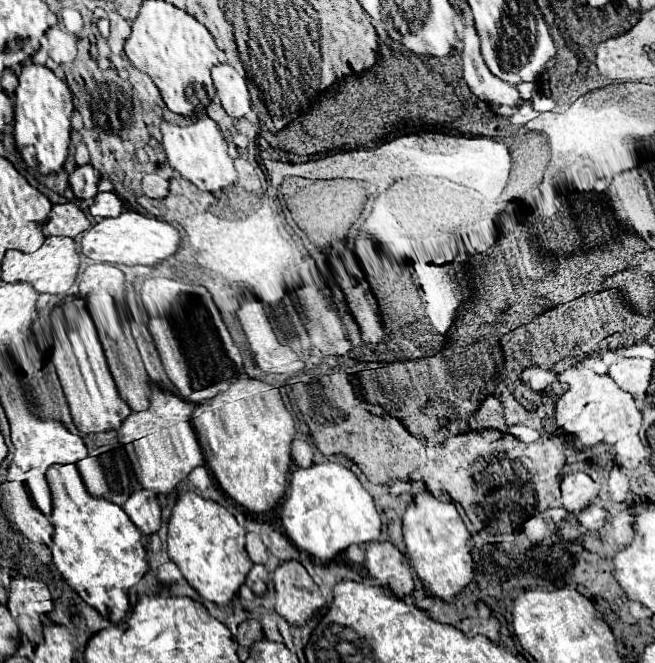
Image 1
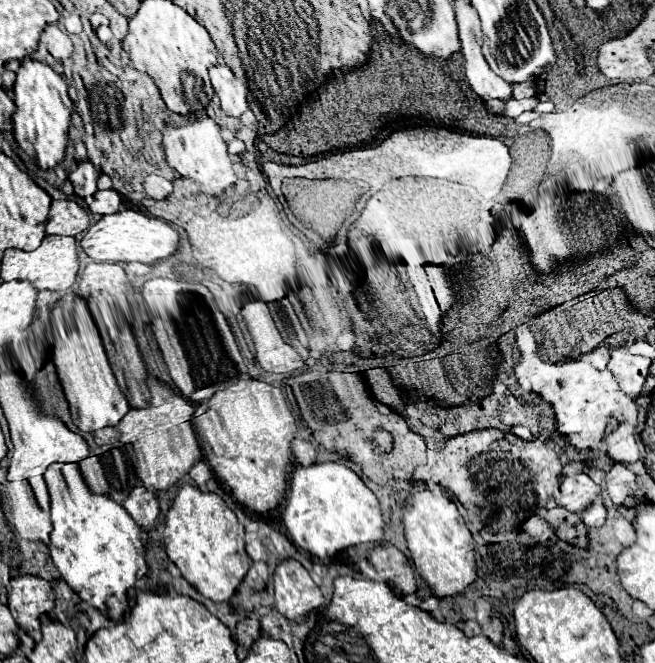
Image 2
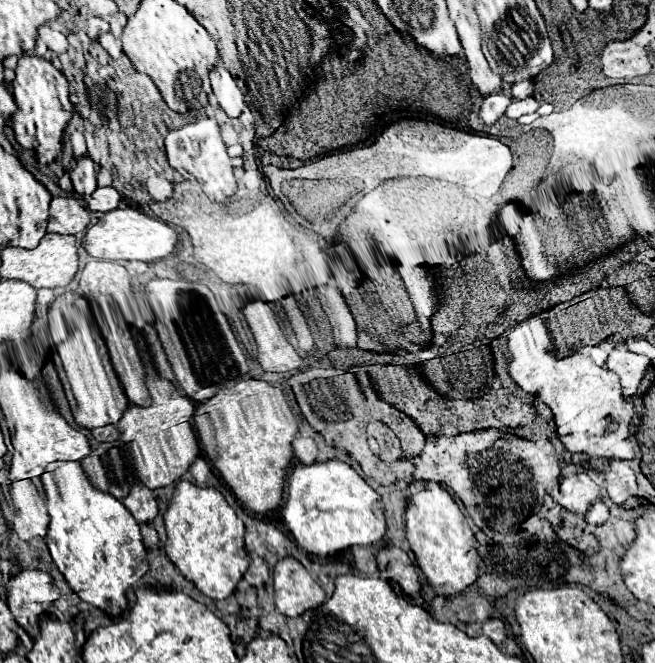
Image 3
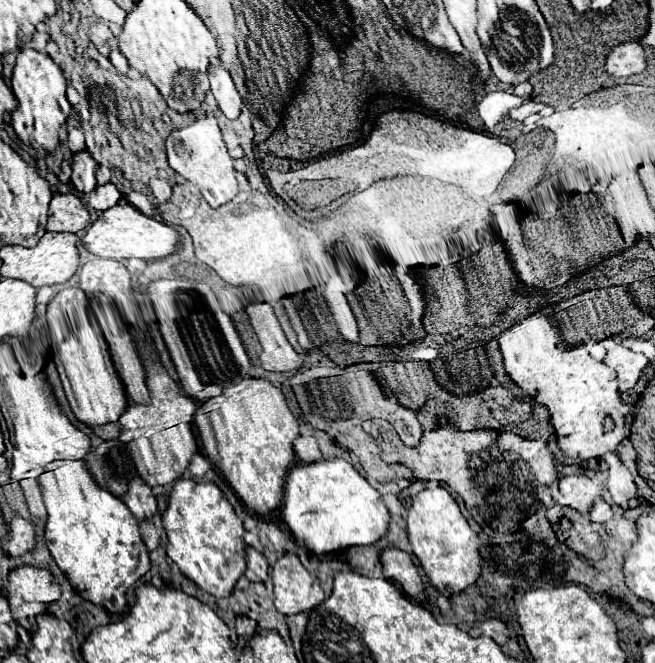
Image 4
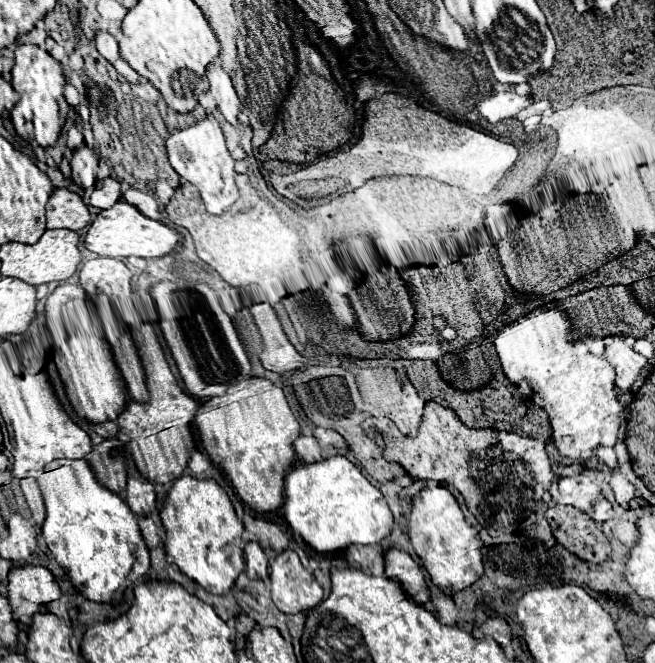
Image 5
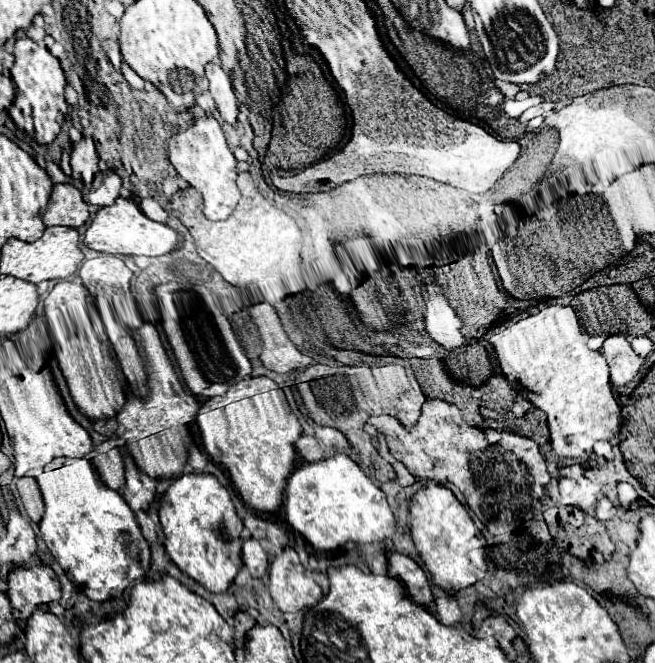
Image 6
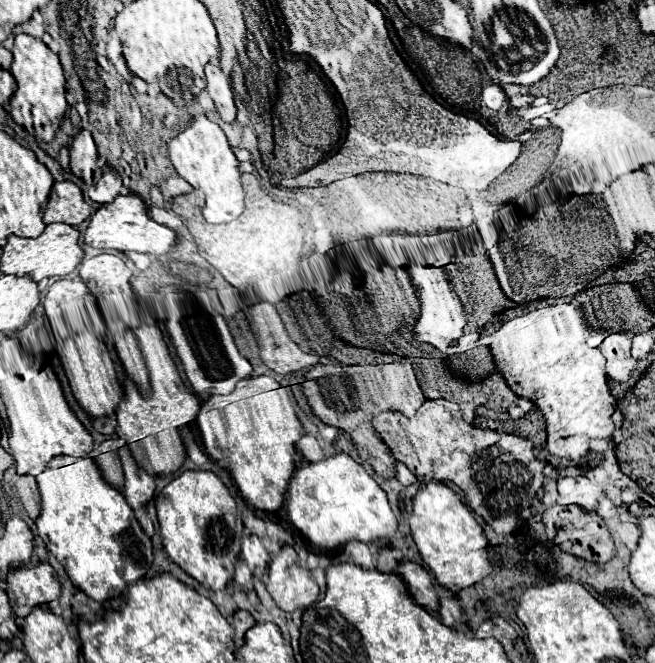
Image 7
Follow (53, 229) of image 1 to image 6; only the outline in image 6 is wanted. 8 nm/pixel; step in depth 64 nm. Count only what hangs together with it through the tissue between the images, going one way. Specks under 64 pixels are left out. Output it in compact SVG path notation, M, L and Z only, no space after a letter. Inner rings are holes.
M56 184L46 206L44 224L46 226L68 226L80 228L90 218L88 204L82 200L82 194L70 184Z

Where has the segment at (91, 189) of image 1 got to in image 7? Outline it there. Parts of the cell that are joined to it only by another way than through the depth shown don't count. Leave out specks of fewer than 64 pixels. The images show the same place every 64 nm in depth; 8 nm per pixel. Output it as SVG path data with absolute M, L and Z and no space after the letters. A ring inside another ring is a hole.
M80 130L80 134L70 144L70 168L72 174L82 178L86 184L92 182L92 174L96 170L98 150L88 130Z

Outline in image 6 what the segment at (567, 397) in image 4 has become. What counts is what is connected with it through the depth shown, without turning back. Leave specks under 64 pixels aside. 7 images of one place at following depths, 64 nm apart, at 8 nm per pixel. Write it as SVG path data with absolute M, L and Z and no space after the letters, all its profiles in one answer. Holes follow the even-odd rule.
M548 306L534 316L522 318L508 328L492 334L488 342L494 346L500 368L514 390L518 390L536 408L544 410L548 416L550 444L554 452L562 458L588 460L596 440L610 442L620 430L620 406L612 394L610 368L600 352L586 346L586 332L580 328L578 318L570 306Z

